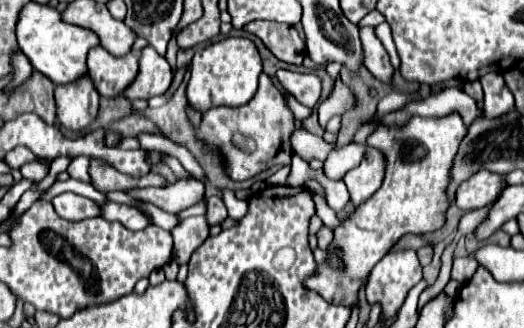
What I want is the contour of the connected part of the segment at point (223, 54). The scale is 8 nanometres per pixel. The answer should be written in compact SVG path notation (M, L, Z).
M228 36L220 42L214 42L198 50L190 64L190 82L188 82L188 102L194 110L208 110L212 106L242 106L254 94L258 86L258 76L262 74L262 60L256 44L246 38Z

